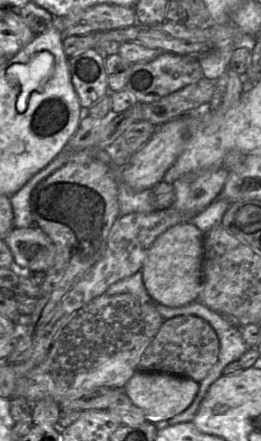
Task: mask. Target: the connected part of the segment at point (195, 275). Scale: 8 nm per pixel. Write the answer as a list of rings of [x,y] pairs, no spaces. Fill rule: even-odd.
[[[185,221],[160,234],[151,245],[142,268],[143,284],[153,301],[168,307],[181,307],[199,300],[202,289],[204,234]]]

